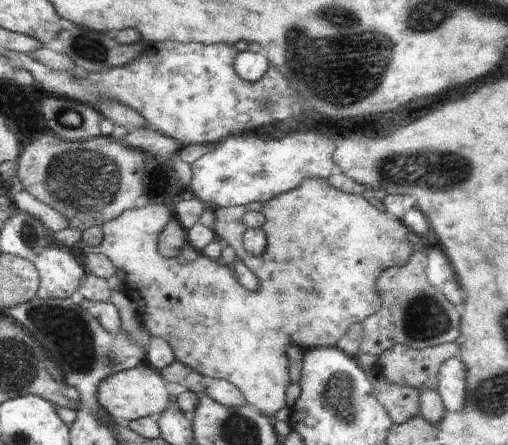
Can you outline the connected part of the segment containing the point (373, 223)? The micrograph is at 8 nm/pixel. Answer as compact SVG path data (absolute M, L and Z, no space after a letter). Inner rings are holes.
M308 179L295 192L290 190L281 193L281 198L273 197L273 202L264 204L262 213L267 222L262 228L265 234L269 234L269 250L261 254L263 262L259 262L259 258L252 259L242 241L246 231L244 214L247 210L244 205L218 207L214 211L212 230L218 240L227 240L227 244L235 249L236 258L247 263L249 270L257 276L259 286L255 292L243 290L237 284L235 276L231 274L231 266L203 254L193 262L183 258L165 258L159 251L159 238L171 220L171 212L162 204L143 204L137 209L126 210L112 221L104 222L100 226L103 242L99 248L93 248L93 252L101 252L112 259L117 270L124 274L124 292L136 304L137 313L151 337L165 339L176 360L195 372L209 378L229 380L239 388L249 405L273 418L275 412L285 406L285 390L289 386L285 356L288 354L287 348L291 345L305 348L335 347L353 325L361 324L381 308L382 302L375 282L383 268L403 266L413 250L407 238L409 230L403 224L399 226L397 218L371 208L363 196L349 196L331 188L328 179ZM295 310L305 322L293 322L293 318L297 318ZM259 336L265 336L265 346L259 346ZM269 362L273 362L277 368L269 368Z

